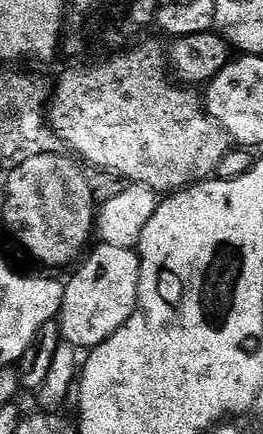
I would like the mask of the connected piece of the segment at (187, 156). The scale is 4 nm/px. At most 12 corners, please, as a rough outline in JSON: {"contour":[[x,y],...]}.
{"contour":[[163,49],[67,70],[47,124],[86,166],[158,195],[231,142]]}

